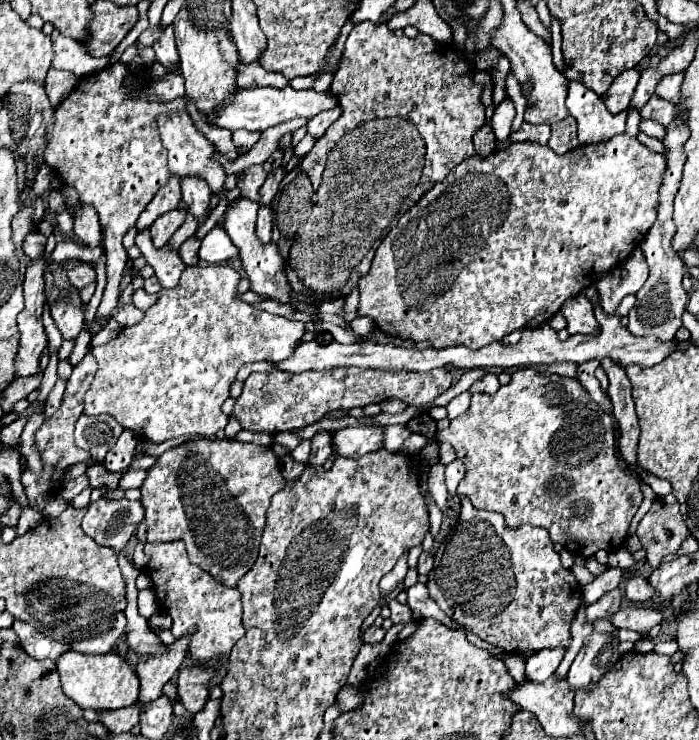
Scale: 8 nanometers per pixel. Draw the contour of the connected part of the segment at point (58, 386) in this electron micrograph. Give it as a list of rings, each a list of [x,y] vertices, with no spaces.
[[[59,379],[53,387],[53,391],[49,393],[47,397],[47,403],[45,403],[45,417],[51,417],[59,405],[61,405],[61,399],[63,399],[63,393],[65,393],[65,385],[67,385],[67,379]]]

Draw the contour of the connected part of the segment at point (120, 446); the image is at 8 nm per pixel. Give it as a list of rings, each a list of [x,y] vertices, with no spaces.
[[[125,429],[105,457],[104,466],[106,469],[114,473],[126,469],[132,461],[138,441],[138,435]]]

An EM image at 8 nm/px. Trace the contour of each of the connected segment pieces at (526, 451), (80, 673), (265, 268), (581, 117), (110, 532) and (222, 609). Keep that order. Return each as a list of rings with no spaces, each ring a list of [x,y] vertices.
[[[525,367],[525,369],[517,369],[511,377],[509,385],[501,385],[501,389],[493,395],[487,393],[475,393],[471,399],[471,407],[455,417],[451,421],[451,427],[445,431],[439,431],[439,443],[451,443],[457,451],[457,459],[465,463],[467,473],[461,479],[459,487],[457,487],[457,495],[467,495],[471,499],[471,503],[477,509],[487,509],[487,511],[497,511],[505,517],[509,527],[521,527],[521,525],[533,525],[533,527],[543,527],[549,531],[551,541],[553,543],[561,543],[569,553],[573,553],[575,557],[583,557],[589,559],[593,557],[597,551],[607,551],[607,553],[615,553],[623,547],[627,535],[629,535],[629,525],[633,515],[637,513],[641,501],[643,501],[643,491],[641,491],[641,481],[637,477],[633,477],[631,473],[627,473],[625,469],[619,467],[617,457],[615,457],[615,441],[613,441],[613,425],[611,425],[611,417],[589,397],[589,393],[581,387],[579,381],[575,379],[563,379],[559,375],[551,375],[551,379],[539,375],[539,371],[535,367]]]
[[[67,651],[57,661],[57,671],[61,677],[63,693],[71,697],[81,709],[93,711],[113,711],[121,707],[131,707],[139,699],[139,677],[127,665],[127,661],[117,653],[107,655],[83,655]]]
[[[239,199],[239,201],[231,201],[227,211],[225,211],[225,231],[231,237],[233,245],[239,249],[239,257],[241,257],[241,265],[249,277],[251,283],[251,291],[257,293],[263,301],[277,301],[277,303],[291,303],[291,301],[299,301],[299,303],[309,303],[309,305],[317,305],[315,297],[305,295],[305,293],[297,293],[291,289],[287,275],[285,275],[285,257],[279,253],[277,245],[273,241],[269,243],[261,243],[259,237],[255,235],[255,221],[257,221],[257,203],[251,203],[249,199]]]
[[[569,81],[566,108],[579,125],[579,143],[601,143],[613,135],[625,133],[627,113],[613,115],[607,111],[603,99],[583,87],[583,83]]]
[[[99,499],[87,507],[83,517],[83,531],[95,539],[97,545],[123,551],[129,539],[135,535],[141,519],[141,501]]]
[[[183,541],[145,543],[145,553],[151,557],[147,569],[153,579],[159,611],[169,611],[169,615],[173,617],[173,635],[181,637],[191,623],[199,629],[191,637],[191,657],[199,663],[207,663],[215,657],[229,655],[231,647],[245,635],[239,591],[221,585],[207,571],[189,563]]]

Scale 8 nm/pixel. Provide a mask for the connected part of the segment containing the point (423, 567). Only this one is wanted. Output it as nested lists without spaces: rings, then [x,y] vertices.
[[[423,551],[421,557],[419,557],[419,563],[417,563],[417,569],[419,569],[419,581],[425,583],[427,581],[427,573],[431,571],[433,567],[433,555],[429,551]]]

